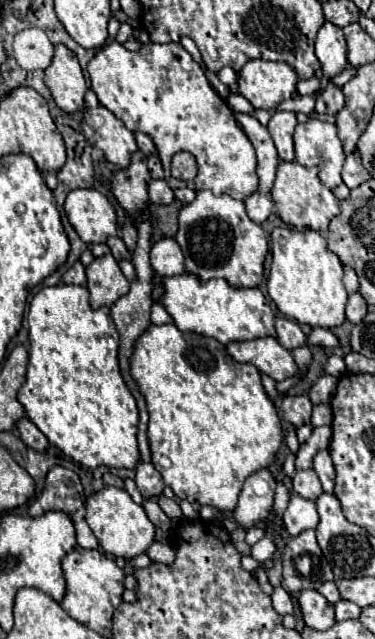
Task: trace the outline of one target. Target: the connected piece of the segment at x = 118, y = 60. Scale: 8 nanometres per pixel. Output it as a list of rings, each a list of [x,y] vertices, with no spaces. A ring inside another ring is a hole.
[[[110,41],[104,47],[96,51],[92,61],[88,63],[88,75],[92,81],[92,91],[96,93],[100,105],[104,105],[108,111],[112,111],[118,119],[124,121],[124,125],[130,131],[142,131],[152,137],[164,173],[166,183],[172,189],[178,187],[190,187],[194,191],[208,189],[216,197],[228,193],[234,199],[246,199],[254,191],[258,191],[258,175],[256,175],[256,153],[250,143],[250,139],[244,135],[240,125],[236,123],[232,109],[228,103],[212,89],[208,83],[204,69],[198,61],[192,59],[192,55],[180,45],[180,43],[146,43],[138,51],[128,51],[118,41]],[[178,151],[188,151],[198,161],[198,175],[194,181],[176,181],[170,175],[170,159]]]

